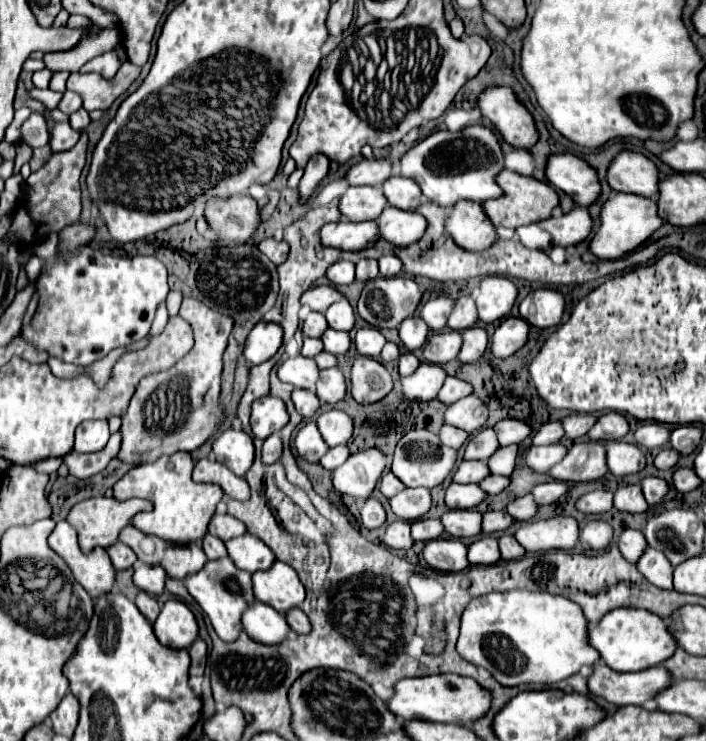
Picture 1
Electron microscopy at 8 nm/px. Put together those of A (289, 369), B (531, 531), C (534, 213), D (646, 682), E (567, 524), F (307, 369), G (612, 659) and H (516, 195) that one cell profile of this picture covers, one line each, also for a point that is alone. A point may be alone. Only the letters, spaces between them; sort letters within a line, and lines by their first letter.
A F
B E
C H
D
G

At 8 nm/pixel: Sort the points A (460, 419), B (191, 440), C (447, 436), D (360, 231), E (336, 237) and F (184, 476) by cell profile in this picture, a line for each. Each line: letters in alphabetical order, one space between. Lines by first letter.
A
B
C
D E
F

